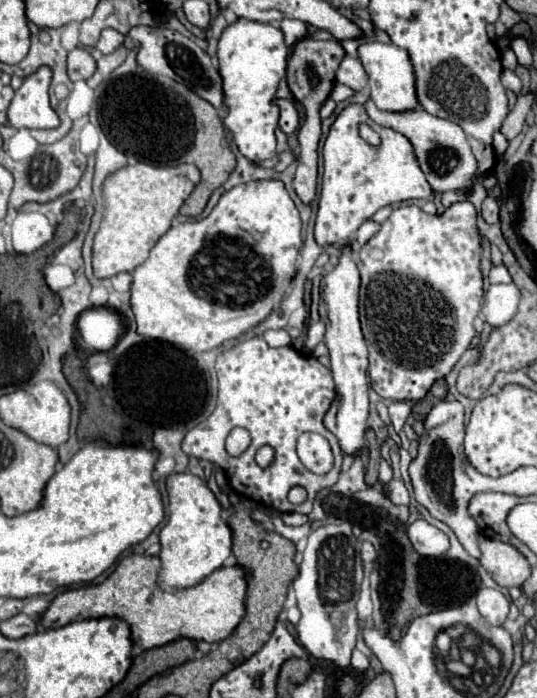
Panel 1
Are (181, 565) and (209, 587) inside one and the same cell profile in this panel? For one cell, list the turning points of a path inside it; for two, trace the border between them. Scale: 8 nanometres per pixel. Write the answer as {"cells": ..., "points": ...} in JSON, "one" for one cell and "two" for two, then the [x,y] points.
{"cells":"two","points":[[159,557],[161,570],[160,574],[158,574],[158,586],[169,591],[196,586],[204,578],[210,576],[214,570],[223,566]]}

